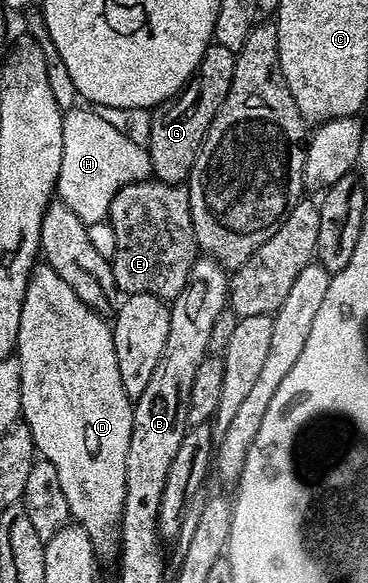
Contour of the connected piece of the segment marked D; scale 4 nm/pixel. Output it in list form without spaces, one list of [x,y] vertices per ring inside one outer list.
[[[37,263],[32,270],[32,276],[26,286],[26,298],[24,299],[24,319],[22,321],[22,420],[28,425],[30,434],[36,443],[36,451],[43,459],[54,462],[54,470],[58,470],[58,486],[62,486],[62,494],[66,494],[66,506],[69,517],[81,528],[86,530],[93,543],[93,550],[97,557],[104,558],[118,548],[120,535],[120,519],[122,518],[122,506],[126,498],[126,458],[130,450],[130,434],[132,433],[132,409],[134,402],[126,394],[122,386],[122,374],[118,374],[118,358],[114,350],[114,338],[112,337],[112,325],[101,313],[95,312],[74,290],[70,290],[69,284],[58,278],[54,270],[48,264]]]

